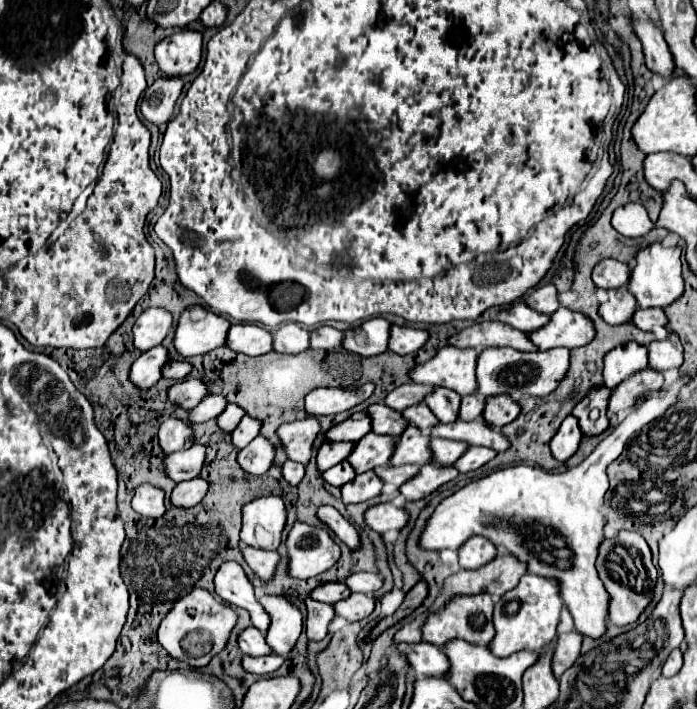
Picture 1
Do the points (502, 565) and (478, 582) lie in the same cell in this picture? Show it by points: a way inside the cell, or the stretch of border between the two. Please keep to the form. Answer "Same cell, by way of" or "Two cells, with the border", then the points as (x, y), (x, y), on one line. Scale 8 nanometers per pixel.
Same cell, by way of (489, 574)

